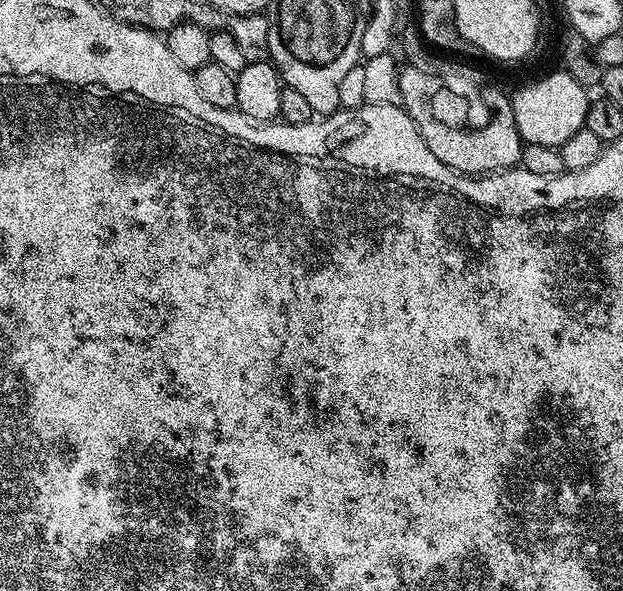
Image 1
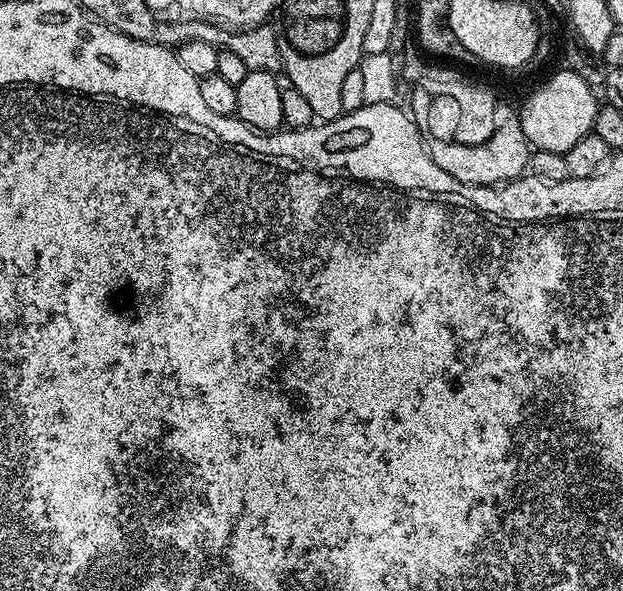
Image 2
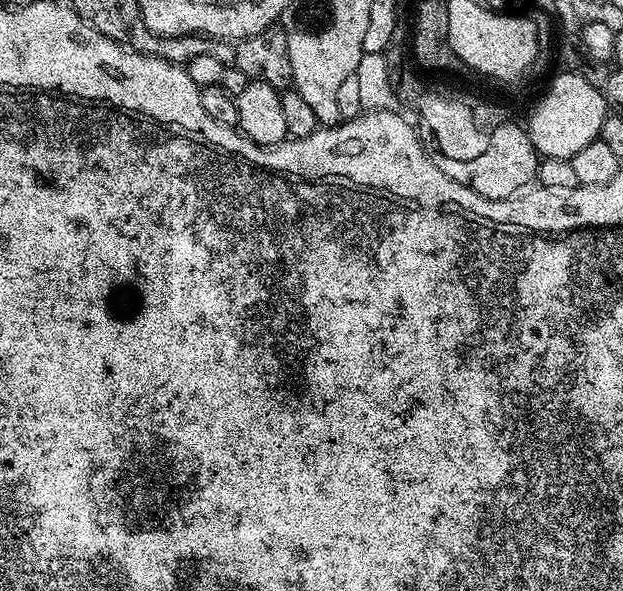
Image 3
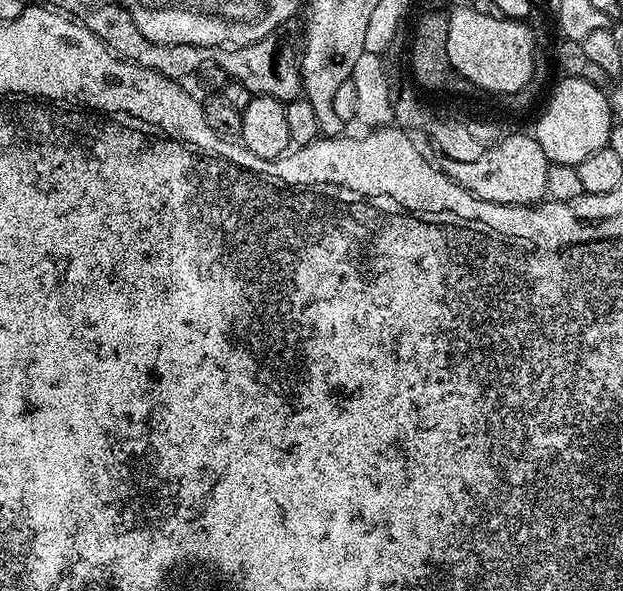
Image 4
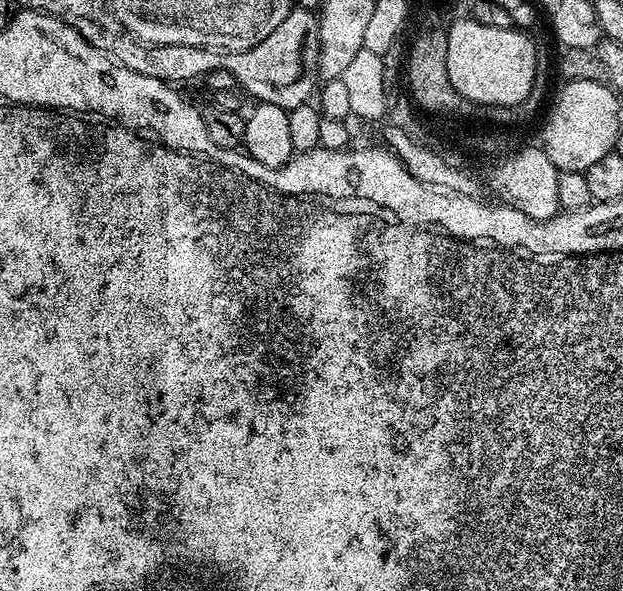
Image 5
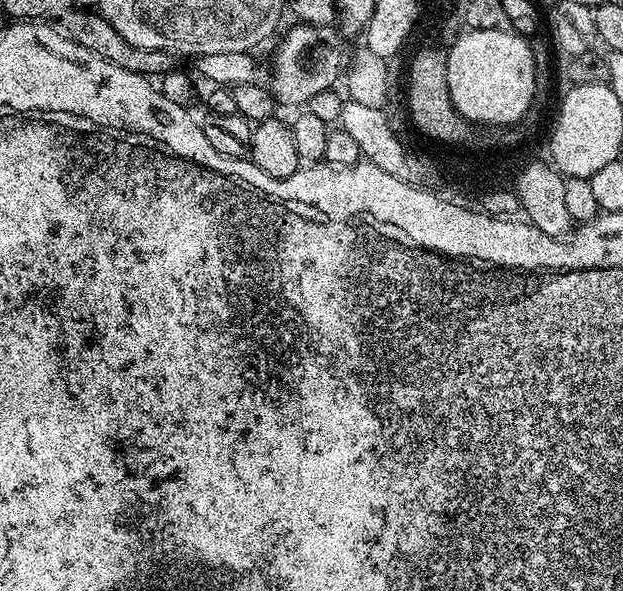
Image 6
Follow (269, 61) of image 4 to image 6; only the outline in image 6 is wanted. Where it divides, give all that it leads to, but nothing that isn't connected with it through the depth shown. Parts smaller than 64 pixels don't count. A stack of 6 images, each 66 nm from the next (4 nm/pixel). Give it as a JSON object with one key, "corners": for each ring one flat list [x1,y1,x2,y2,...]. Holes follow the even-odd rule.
{"corners":[[293,23,293,28,280,40,272,56,272,84,270,91,277,105,307,105,314,94,336,88,350,67,349,41,335,27,315,28,313,24]]}

